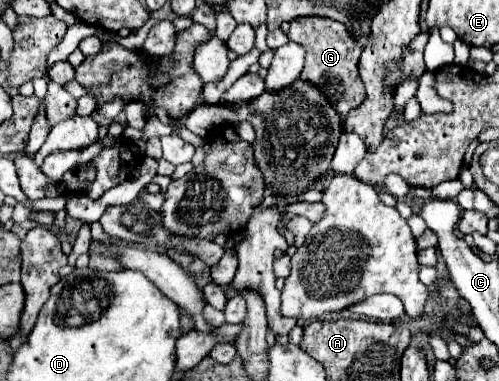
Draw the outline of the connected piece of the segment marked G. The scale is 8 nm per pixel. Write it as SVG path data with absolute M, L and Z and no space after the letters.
M303 16L295 18L289 28L289 40L301 44L305 48L305 68L301 72L301 80L317 86L325 98L333 104L341 120L345 120L345 114L353 110L353 106L361 106L365 100L365 86L359 80L359 56L363 50L361 38L355 38L345 24L335 22L331 18L319 18L319 16Z

